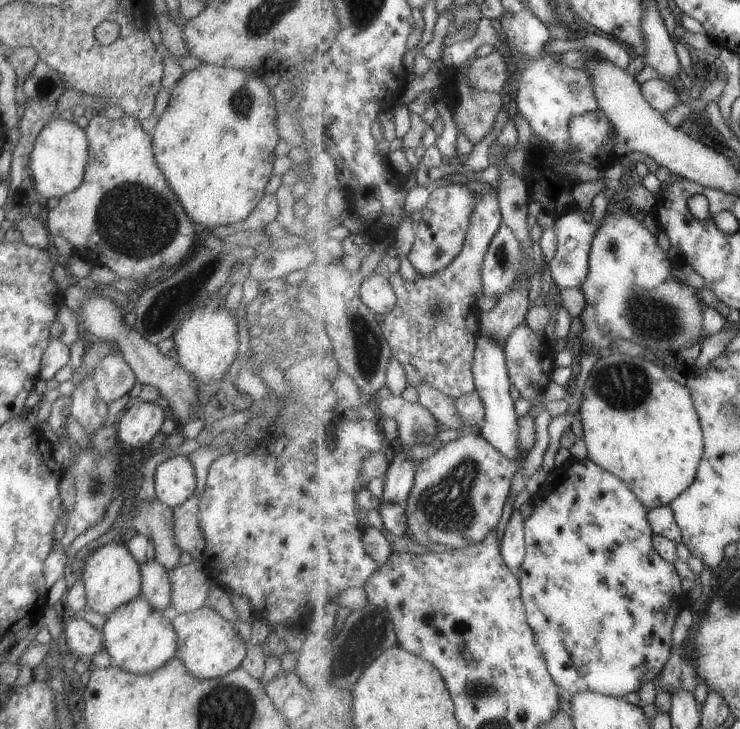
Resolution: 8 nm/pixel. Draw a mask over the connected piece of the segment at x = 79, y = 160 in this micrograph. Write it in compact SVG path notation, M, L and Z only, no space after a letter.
M58 115L50 118L37 134L30 152L29 168L39 197L60 198L73 192L82 183L87 157L88 142L84 130Z

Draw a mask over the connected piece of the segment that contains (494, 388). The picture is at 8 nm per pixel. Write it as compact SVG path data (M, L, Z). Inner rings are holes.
M478 335L478 344L475 351L474 375L476 389L486 404L486 422L481 428L481 436L495 445L505 456L517 460L519 458L520 426L517 416L517 401L511 398L510 370L506 357L506 348L502 342L496 341L487 335Z

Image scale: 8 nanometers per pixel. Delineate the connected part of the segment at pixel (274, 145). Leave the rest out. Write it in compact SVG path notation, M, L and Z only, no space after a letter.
M201 63L187 71L168 88L167 106L151 134L155 162L180 207L189 219L210 231L216 226L243 220L256 207L272 175L273 161L282 150L276 127L275 101L262 81L262 73L255 73L257 71L247 73L243 69L209 63Z

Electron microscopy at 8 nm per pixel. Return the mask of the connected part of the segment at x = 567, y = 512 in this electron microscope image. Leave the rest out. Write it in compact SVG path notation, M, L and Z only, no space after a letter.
M589 458L575 460L573 464L569 466L561 466L555 467L548 474L548 477L545 479L545 484L541 486L541 492L537 494L539 501L536 506L533 508L532 514L527 518L525 523L525 532L526 532L526 557L521 565L518 579L522 584L522 599L526 604L526 611L528 616L529 624L534 628L535 636L538 636L538 646L544 650L547 664L549 665L551 674L554 676L555 682L563 689L569 690L574 695L579 691L597 691L604 695L609 695L612 697L621 697L622 699L627 696L627 694L631 694L631 692L639 692L641 690L641 686L645 684L645 682L657 682L657 678L659 674L661 674L661 670L665 668L665 664L667 664L667 660L669 660L669 656L671 656L671 646L673 646L673 628L675 628L675 622L677 622L677 616L679 616L679 612L681 612L681 602L679 602L679 598L685 595L683 592L683 586L681 586L681 580L683 577L679 574L677 567L674 563L665 560L662 557L662 554L655 548L654 545L654 528L651 526L650 520L648 519L648 515L650 514L649 509L646 505L643 504L643 501L633 492L630 488L630 485L626 480L623 480L621 477L615 476L615 473L609 472L607 469L604 469L602 466L599 466L594 460Z

